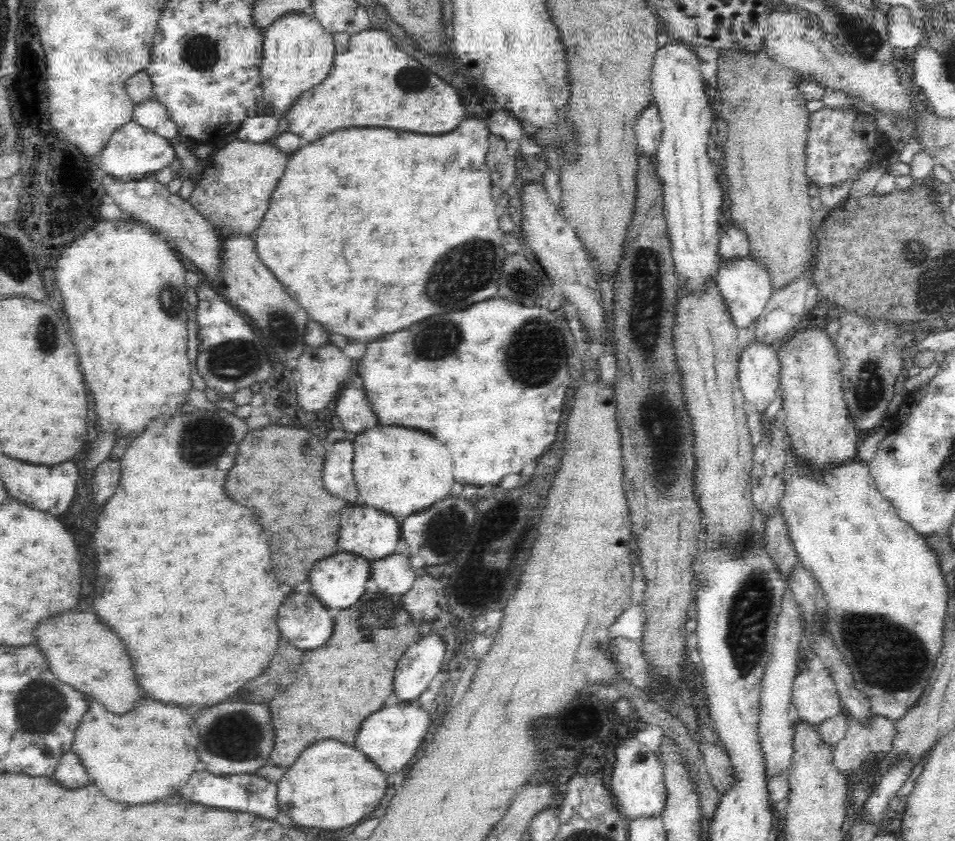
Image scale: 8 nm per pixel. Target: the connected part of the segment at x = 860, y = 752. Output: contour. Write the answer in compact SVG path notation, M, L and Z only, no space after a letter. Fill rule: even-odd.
M876 716L870 730L862 728L853 718L847 718L847 729L844 738L832 751L832 769L848 780L870 753L888 754L894 751L896 723Z

